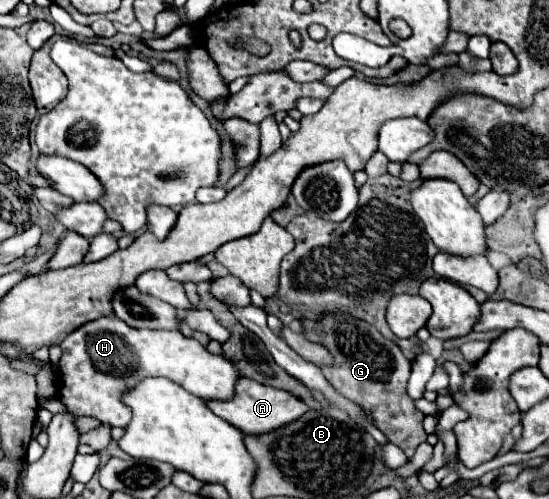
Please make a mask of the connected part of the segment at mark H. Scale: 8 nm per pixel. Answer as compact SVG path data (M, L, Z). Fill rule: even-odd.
M109 315L101 317L95 321L89 321L69 333L65 337L63 345L63 355L59 361L59 401L67 407L69 413L75 417L95 417L99 423L111 425L111 427L125 427L131 421L131 411L121 403L119 395L125 389L131 389L145 377L165 377L171 379L173 383L181 385L189 393L209 401L209 399L231 399L235 393L235 383L239 379L237 369L233 367L231 361L227 361L223 355L211 355L199 341L189 339L181 335L179 331L167 331L167 329L133 329L127 323L123 323L119 317Z

